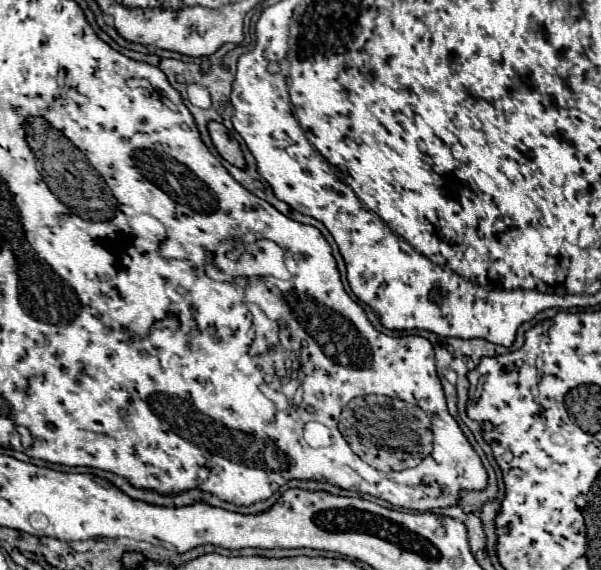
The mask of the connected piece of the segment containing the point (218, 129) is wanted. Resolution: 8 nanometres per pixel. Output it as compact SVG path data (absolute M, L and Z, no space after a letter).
M212 120L212 122L208 122L208 132L210 132L210 138L212 138L218 154L220 154L226 162L230 162L230 164L234 164L234 166L238 166L238 168L244 168L244 156L242 156L240 144L238 144L238 140L230 134L230 130L228 130L224 124Z

